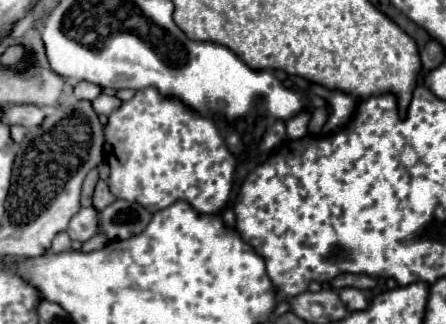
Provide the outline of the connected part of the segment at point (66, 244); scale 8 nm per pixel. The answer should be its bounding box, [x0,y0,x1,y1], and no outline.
[50,232,72,254]

